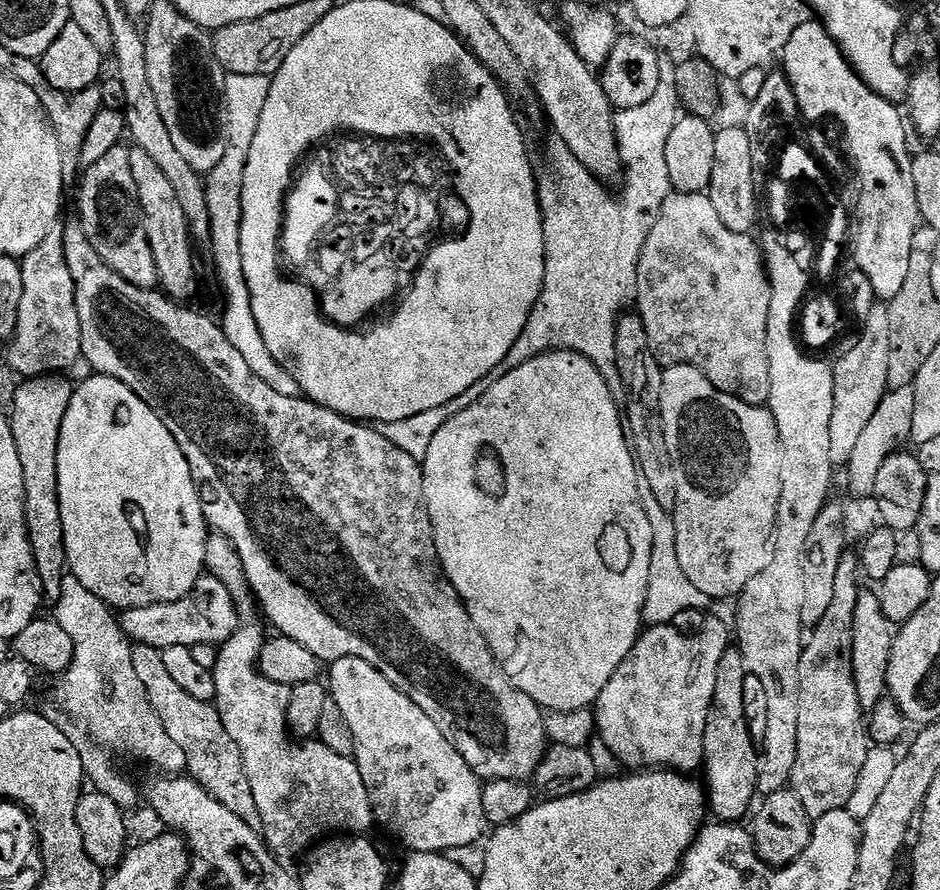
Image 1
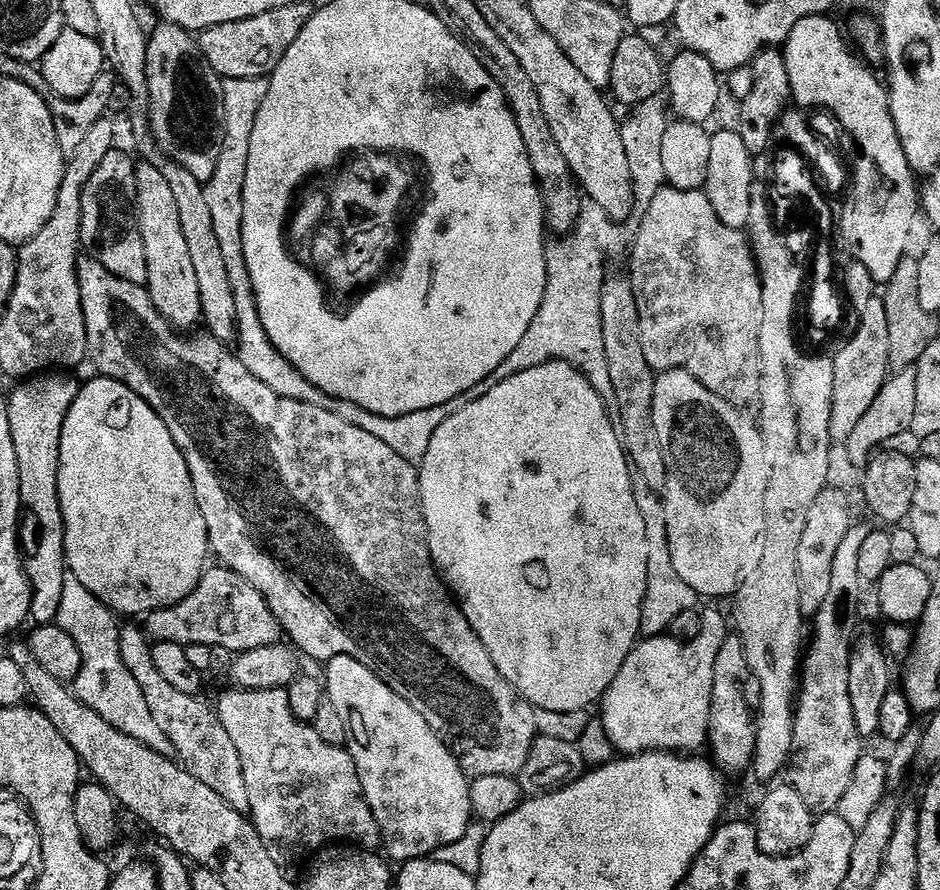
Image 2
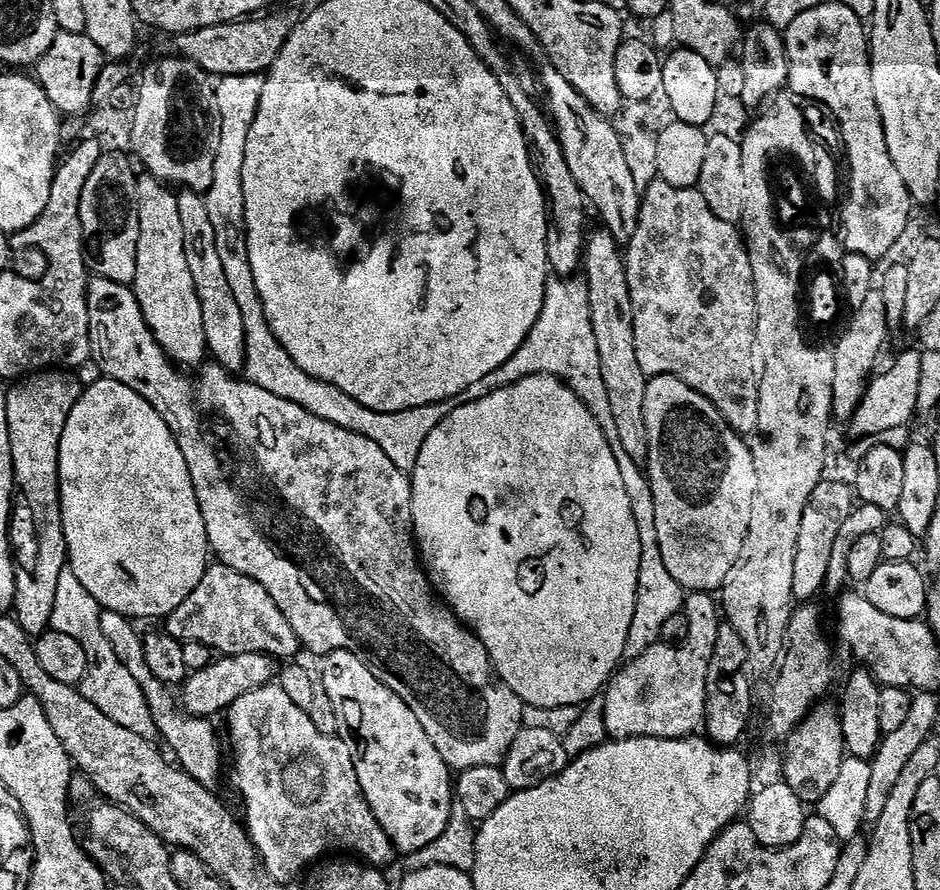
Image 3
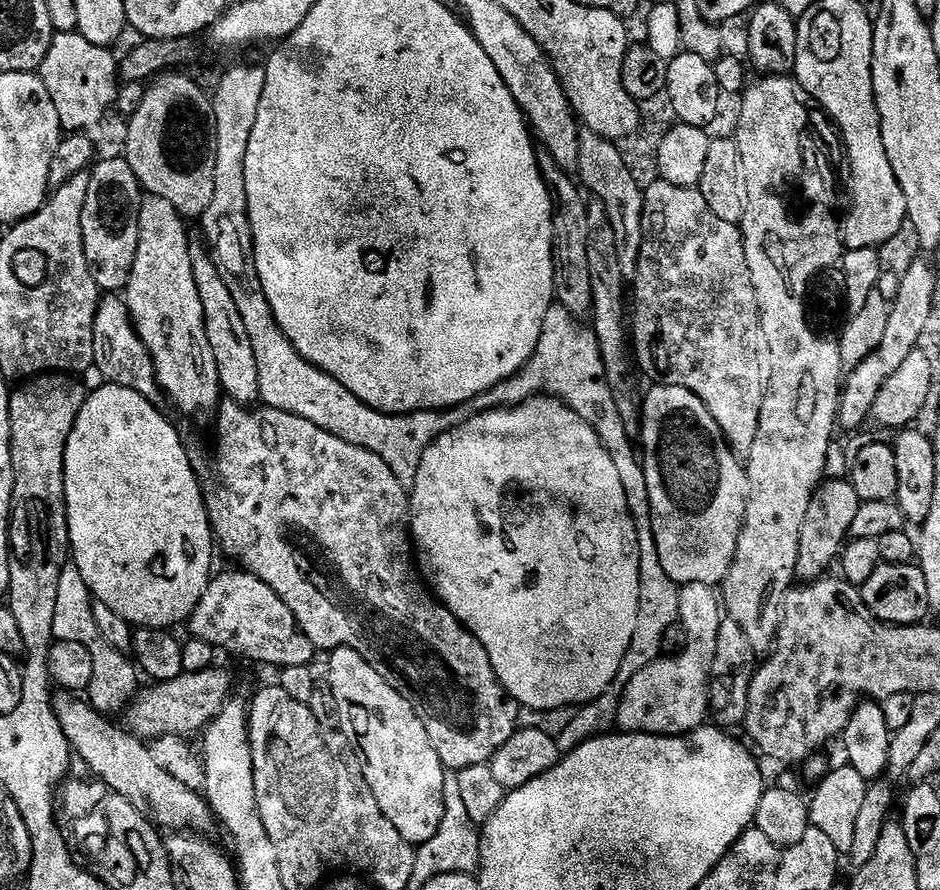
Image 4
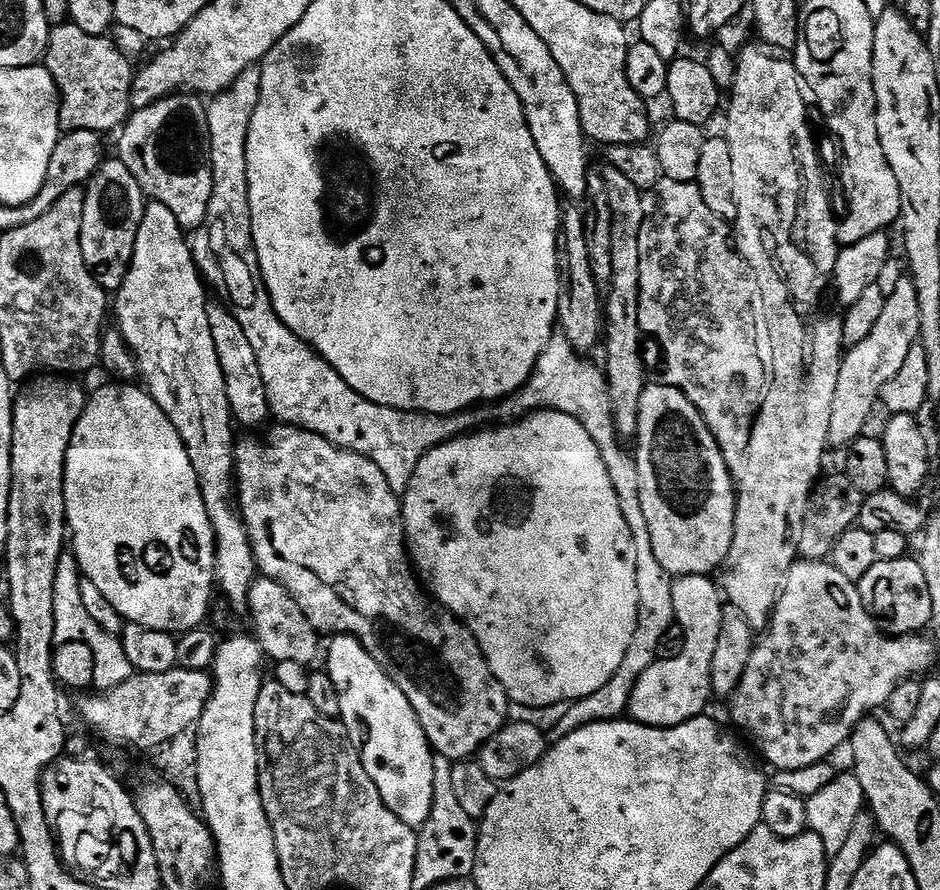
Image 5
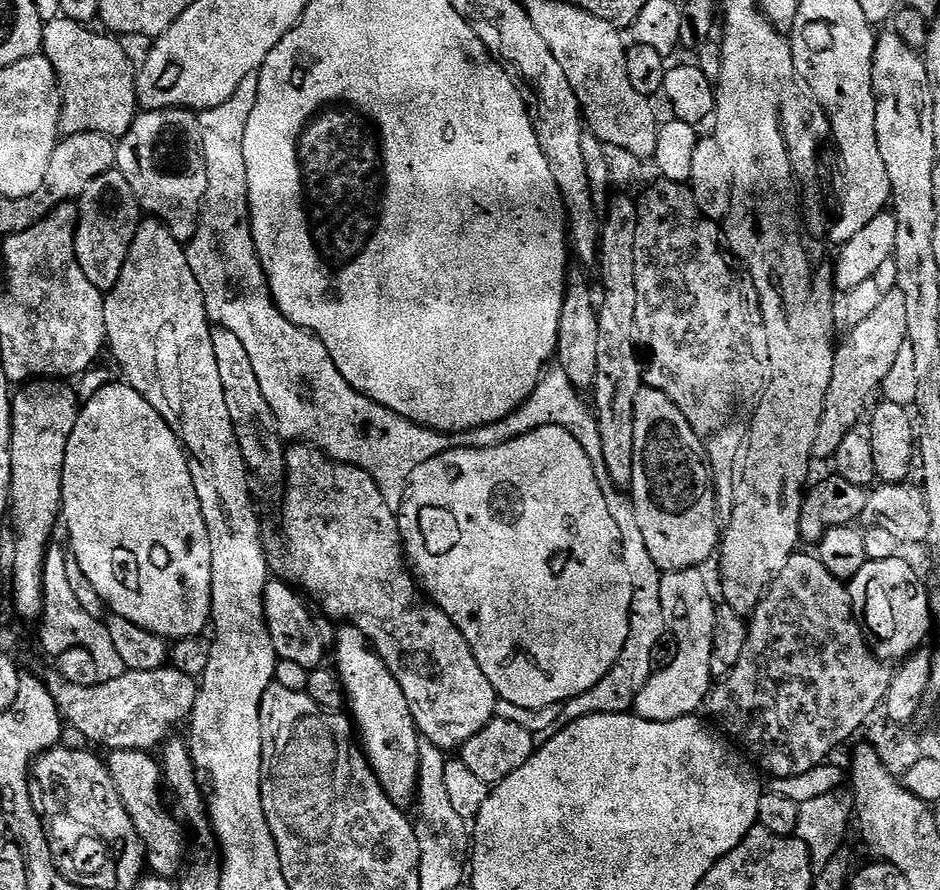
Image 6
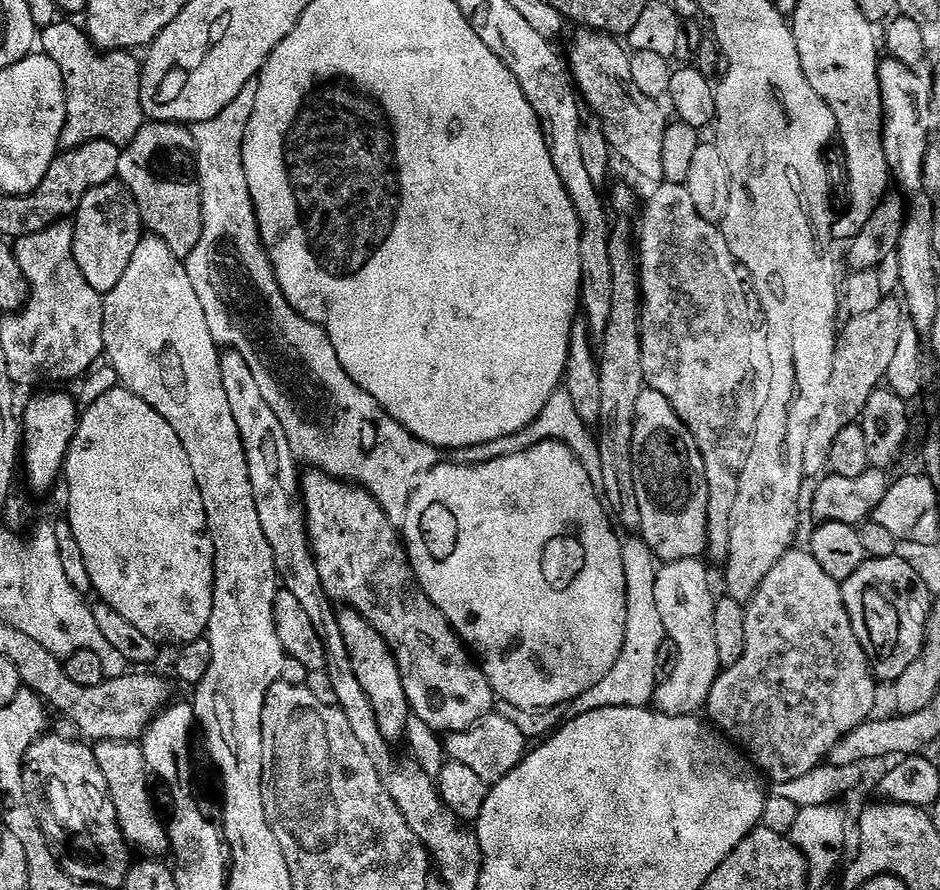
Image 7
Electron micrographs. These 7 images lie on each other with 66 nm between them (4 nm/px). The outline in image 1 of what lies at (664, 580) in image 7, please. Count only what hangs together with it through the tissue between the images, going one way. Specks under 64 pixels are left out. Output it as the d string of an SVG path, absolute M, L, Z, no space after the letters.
M705 619L704 628L697 636L683 636L678 634L678 630L674 630L671 624L653 624L645 627L641 631L640 636L636 640L636 645L630 650L630 654L622 662L622 666L618 666L618 670L614 670L614 678L610 678L610 682L606 682L606 690L602 690L602 694L594 705L596 714L596 731L598 739L606 742L606 746L610 748L621 765L628 770L675 770L681 774L692 774L695 768L699 769L704 763L704 735L706 734L706 722L708 721L708 711L712 705L714 698L714 682L718 678L718 662L722 662L722 654L730 647L730 628L723 624L720 620Z

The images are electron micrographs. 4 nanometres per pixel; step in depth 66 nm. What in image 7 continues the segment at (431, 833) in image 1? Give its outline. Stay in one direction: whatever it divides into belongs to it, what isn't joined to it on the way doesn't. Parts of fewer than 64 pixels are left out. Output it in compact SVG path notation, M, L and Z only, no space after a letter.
M344 606L338 612L338 626L342 626L342 638L346 638L346 650L350 650L350 662L354 662L354 674L358 674L358 682L362 682L362 690L366 690L366 698L370 698L370 706L374 706L374 714L378 718L378 726L382 734L390 742L405 739L408 732L410 709L406 690L402 686L402 678L398 670L398 662L386 646L382 634L374 630L362 613Z

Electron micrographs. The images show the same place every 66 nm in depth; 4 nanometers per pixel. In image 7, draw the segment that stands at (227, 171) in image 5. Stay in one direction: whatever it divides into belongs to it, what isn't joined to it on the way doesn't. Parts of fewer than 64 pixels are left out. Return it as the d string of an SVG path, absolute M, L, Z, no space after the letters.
M259 79L248 80L246 86L242 86L242 94L238 94L238 98L234 98L234 102L218 114L218 118L195 125L195 167L198 169L202 202L202 238L198 238L198 246L194 246L192 253L186 257L190 282L194 282L194 290L198 290L202 310L206 310L206 322L210 322L210 334L214 334L217 345L234 352L246 350L258 387L262 389L266 402L270 402L270 410L278 414L278 422L282 422L282 430L286 430L290 450L297 461L304 463L305 460L308 466L315 466L334 478L365 488L386 510L392 525L400 530L406 522L406 510L416 489L416 481L442 463L442 452L432 444L419 440L390 418L387 410L370 393L362 390L350 374L346 374L326 330L298 314L284 297L260 238L260 227L244 169L244 135L248 133L248 123L254 114L259 85Z

